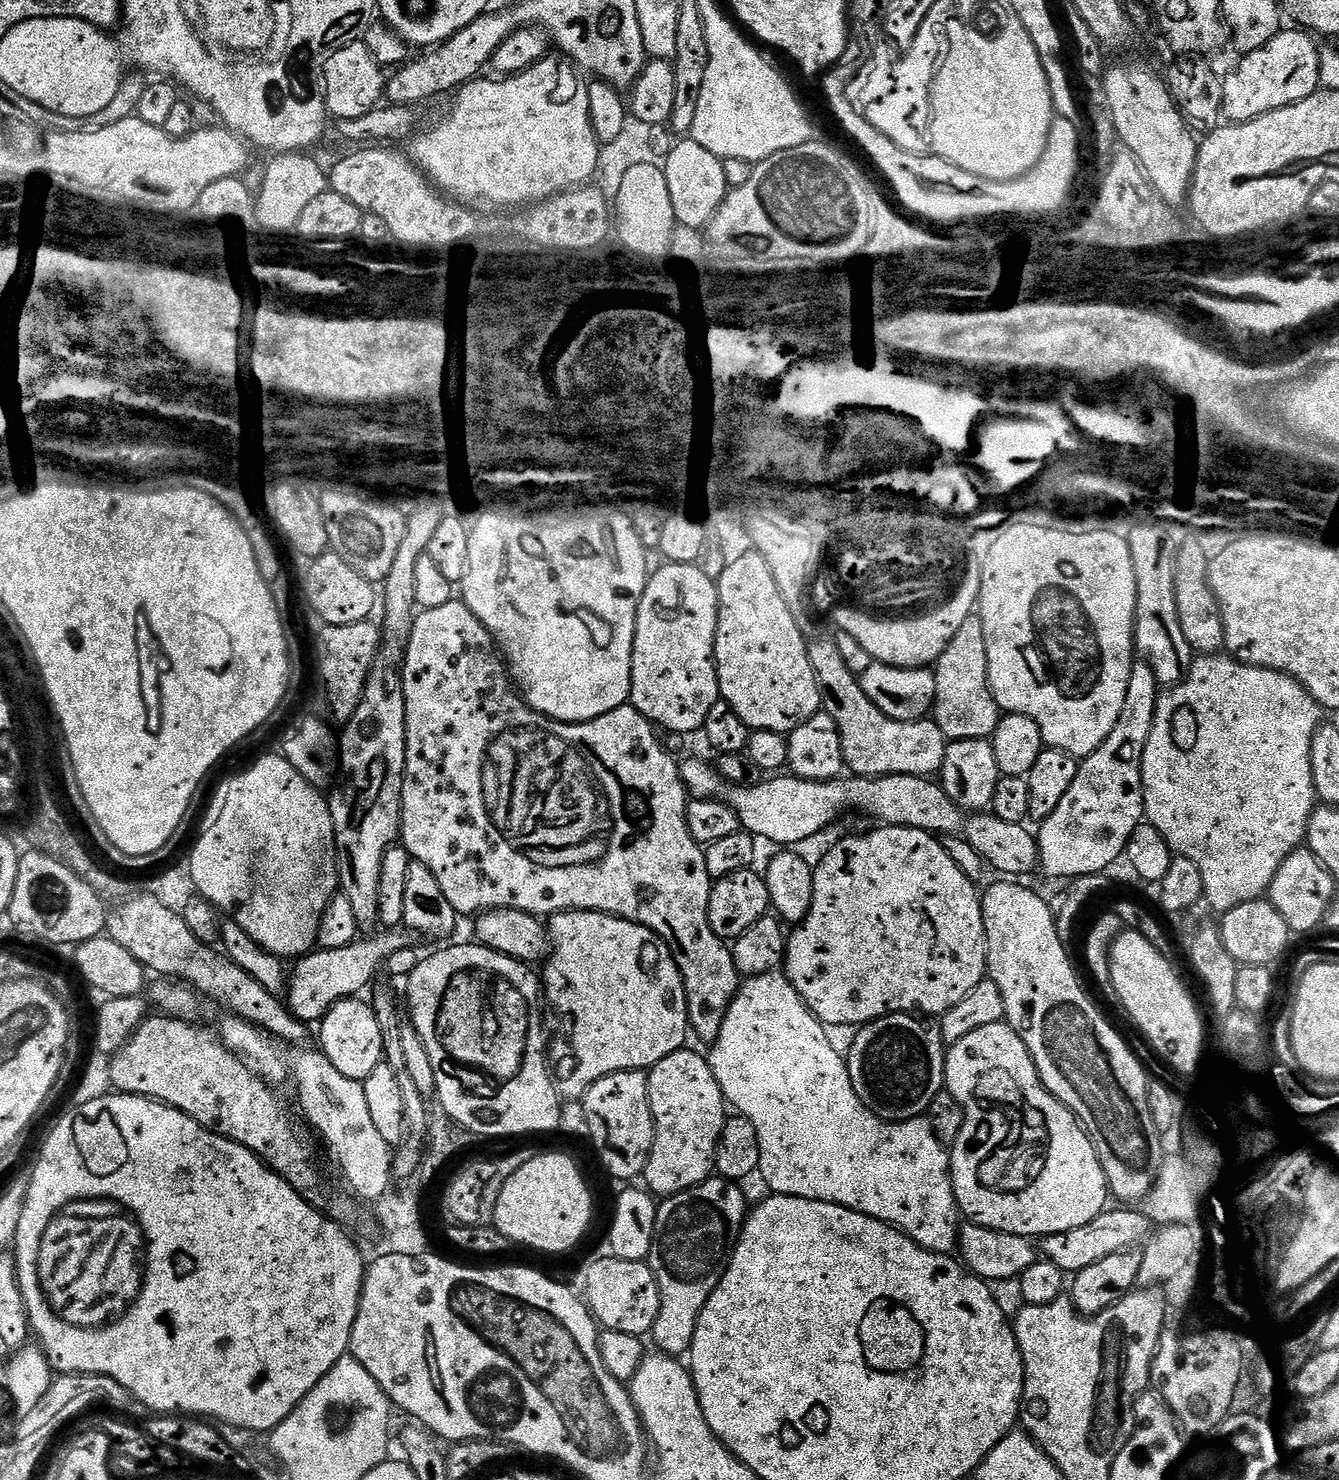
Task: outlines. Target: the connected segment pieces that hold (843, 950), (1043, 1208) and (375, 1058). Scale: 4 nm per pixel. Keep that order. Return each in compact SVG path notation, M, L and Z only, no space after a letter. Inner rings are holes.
M876 826L873 832L865 836L848 836L840 840L815 865L812 873L812 901L802 923L791 929L786 940L786 951L782 961L782 971L798 992L802 1002L820 1019L825 1026L832 1024L856 1024L863 1026L871 1020L891 1016L893 1012L923 1014L925 1017L939 1018L950 1006L958 1006L978 982L986 979L988 970L988 940L984 936L984 915L980 909L981 893L976 892L972 880L960 869L960 864L939 844L933 833L917 828L893 828Z
M1006 1022L982 1026L982 1030L974 1030L974 1034L966 1034L966 1038L951 1045L944 1058L942 1083L945 1084L943 1087L948 1095L956 1099L960 1113L964 1115L956 1139L950 1144L950 1173L956 1207L965 1221L999 1232L1009 1232L1029 1238L1043 1238L1050 1234L1062 1234L1066 1230L1074 1230L1074 1226L1086 1226L1086 1222L1094 1219L1099 1212L1105 1211L1104 1199L1109 1199L1110 1193L1098 1158L1094 1154L1094 1146L1090 1146L1088 1135L1080 1129L1080 1124L1074 1118L1072 1111L1062 1101L1056 1099L1053 1093L1044 1089L1044 1083L1040 1081L1030 1050L1026 1050L1026 1042L1022 1042L1015 1028L1010 1027Z
M349 998L330 1006L318 1024L318 1048L341 1074L346 1074L346 1078L361 1082L370 1078L385 1059L382 1032L370 1004L363 999L360 1001L360 998Z

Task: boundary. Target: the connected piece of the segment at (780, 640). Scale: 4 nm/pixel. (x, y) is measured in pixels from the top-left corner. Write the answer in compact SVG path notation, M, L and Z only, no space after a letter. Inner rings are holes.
M753 550L738 562L726 564L716 589L720 609L714 654L721 697L734 710L734 714L746 722L749 730L770 730L785 734L792 732L815 712L821 711L822 689L816 681L814 666L810 666L806 639L799 632L790 610L782 600L766 560Z

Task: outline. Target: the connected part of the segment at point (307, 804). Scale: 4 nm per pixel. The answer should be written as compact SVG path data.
M283 754L277 756L260 756L245 772L240 772L224 788L224 805L216 816L216 821L201 834L192 848L192 857L188 860L187 871L192 877L192 887L199 895L208 900L214 909L227 914L258 946L262 946L270 954L281 958L300 958L313 951L316 944L316 936L320 933L320 917L324 915L326 906L332 901L338 892L338 865L336 863L336 835L334 834L334 822L328 809L328 800L321 789L316 788L298 770L294 770L288 757Z

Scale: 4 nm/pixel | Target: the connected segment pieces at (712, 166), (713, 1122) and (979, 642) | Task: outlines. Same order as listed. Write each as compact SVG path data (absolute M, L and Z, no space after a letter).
M680 138L676 142L669 150L668 157L662 160L662 167L666 174L666 186L670 190L670 202L674 206L677 225L681 229L707 229L708 223L712 221L730 191L726 172L723 170L724 161L710 154L706 146L698 146L694 139Z
M682 1047L674 1054L662 1058L662 1062L658 1062L647 1073L648 1101L656 1133L652 1148L648 1151L648 1165L644 1167L642 1180L648 1183L647 1191L660 1198L690 1190L713 1175L716 1143L720 1140L726 1119L726 1101L718 1086L718 1078L714 1078L714 1070L710 1070L707 1055L699 1056L698 1053L691 1052L690 1048Z
M970 618L962 622L958 634L954 634L936 661L934 671L936 697L930 716L942 730L945 741L987 740L992 737L1002 713L988 685L988 663L984 657L984 638L980 634L979 619Z

